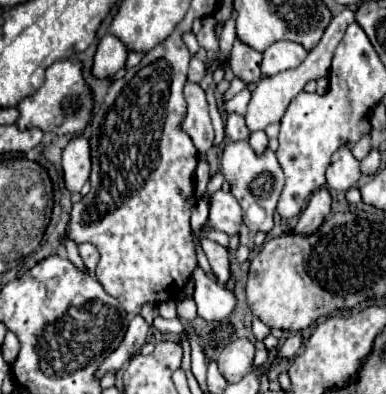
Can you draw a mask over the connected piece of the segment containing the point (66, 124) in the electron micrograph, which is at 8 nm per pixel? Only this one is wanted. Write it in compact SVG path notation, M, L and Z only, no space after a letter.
M59 60L47 68L43 86L31 98L23 100L17 106L19 110L17 128L19 130L39 128L43 132L53 132L53 134L75 134L87 128L91 120L91 108L93 108L93 98L91 90L83 80L81 64L77 60Z

